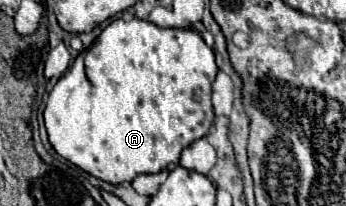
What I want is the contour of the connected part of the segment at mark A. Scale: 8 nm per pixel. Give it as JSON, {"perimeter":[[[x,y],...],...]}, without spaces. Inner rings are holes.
{"perimeter":[[[115,19],[111,21],[103,31],[101,35],[95,39],[95,43],[82,52],[73,65],[67,69],[67,73],[57,81],[57,85],[53,87],[53,91],[49,93],[49,99],[47,99],[47,105],[45,105],[45,111],[43,111],[43,117],[45,117],[45,127],[47,127],[47,133],[49,133],[49,141],[53,145],[53,149],[65,157],[67,161],[75,163],[77,167],[81,167],[83,171],[95,175],[97,179],[101,181],[107,181],[107,183],[125,183],[125,181],[133,181],[135,175],[141,175],[141,173],[159,173],[163,169],[169,169],[171,165],[177,165],[179,163],[179,157],[181,157],[181,151],[191,145],[193,141],[201,139],[207,135],[215,115],[213,115],[213,107],[211,107],[211,79],[215,79],[217,75],[217,65],[215,65],[215,53],[211,47],[205,45],[203,37],[195,31],[195,29],[163,29],[163,27],[157,27],[149,21],[143,21],[143,19],[131,19],[131,21],[123,21],[123,19]],[[121,81],[149,81],[149,85],[119,85],[119,91],[113,87],[113,85],[91,85],[91,83],[121,83]],[[195,91],[201,91],[201,97],[195,99]]]}

